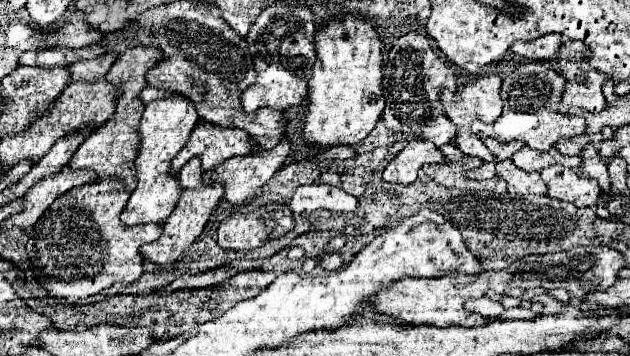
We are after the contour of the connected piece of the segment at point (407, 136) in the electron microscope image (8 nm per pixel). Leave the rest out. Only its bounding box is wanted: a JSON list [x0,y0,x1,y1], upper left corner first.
[352,119,413,156]

